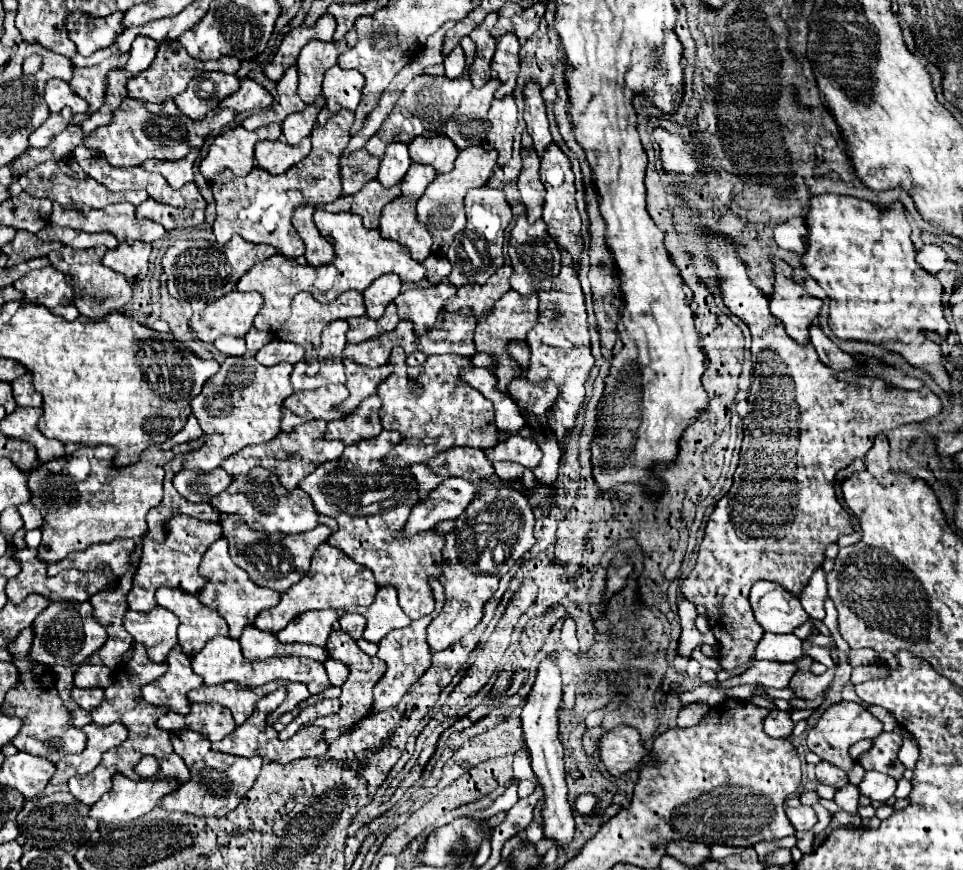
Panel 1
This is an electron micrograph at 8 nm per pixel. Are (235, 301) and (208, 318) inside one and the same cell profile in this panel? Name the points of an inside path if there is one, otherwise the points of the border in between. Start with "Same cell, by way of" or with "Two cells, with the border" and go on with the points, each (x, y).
Same cell, by way of (227, 319)

